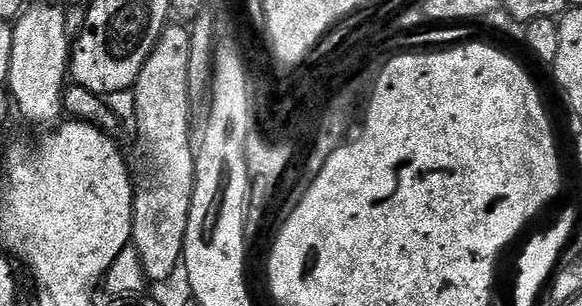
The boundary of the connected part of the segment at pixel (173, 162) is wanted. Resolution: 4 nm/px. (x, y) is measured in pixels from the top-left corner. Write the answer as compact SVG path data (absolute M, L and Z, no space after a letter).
M168 22L157 45L153 45L153 53L149 53L133 88L135 131L139 134L139 147L143 150L144 161L147 162L147 172L140 179L138 176L135 187L131 243L141 257L141 265L152 284L163 283L175 270L180 270L185 233L189 225L189 209L193 205L196 148L193 146L193 139L191 143L193 102L189 97L189 53L192 52L190 35L190 30L182 22Z

